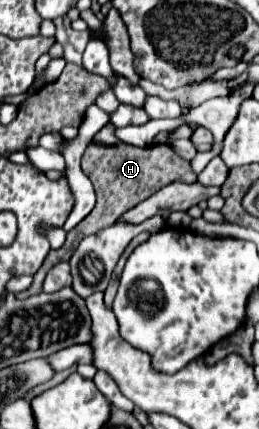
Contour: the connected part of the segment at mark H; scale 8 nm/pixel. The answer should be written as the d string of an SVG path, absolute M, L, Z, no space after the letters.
M116 144L112 148L92 146L82 156L82 170L84 170L84 174L94 184L94 190L96 190L96 208L84 218L84 222L80 222L74 230L68 232L68 238L66 238L66 242L64 242L62 248L50 250L50 254L46 256L46 260L40 266L40 270L34 274L32 286L28 290L16 294L18 298L28 298L32 294L38 294L42 290L42 282L44 282L46 272L54 264L64 262L64 260L70 260L74 248L78 246L78 242L84 236L96 234L104 226L114 224L124 212L128 212L130 208L134 208L136 204L140 204L148 196L152 196L162 186L166 186L166 184L170 184L174 180L184 180L184 182L194 182L196 180L194 172L182 172L182 158L176 156L168 148L168 144L152 144L148 148L136 148L136 146L128 146L128 144Z

